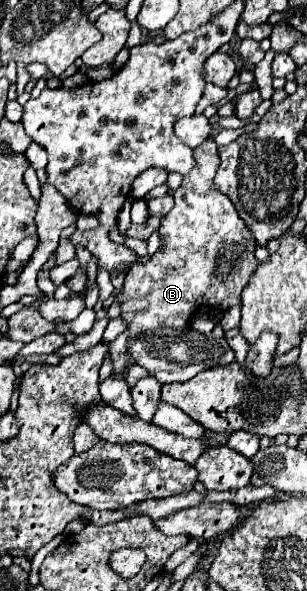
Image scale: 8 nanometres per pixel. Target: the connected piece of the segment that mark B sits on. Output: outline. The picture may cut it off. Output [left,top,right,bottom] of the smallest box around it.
[110,142,258,374]

